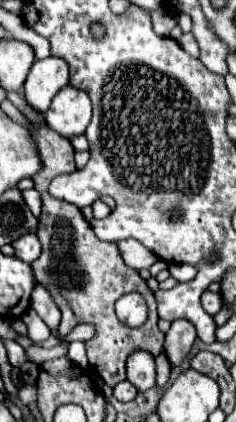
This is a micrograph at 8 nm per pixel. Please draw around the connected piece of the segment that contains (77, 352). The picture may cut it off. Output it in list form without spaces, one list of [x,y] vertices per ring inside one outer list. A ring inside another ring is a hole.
[[[74,341],[69,343],[68,356],[72,362],[76,363],[83,370],[91,368],[88,363],[85,346],[82,342]]]

